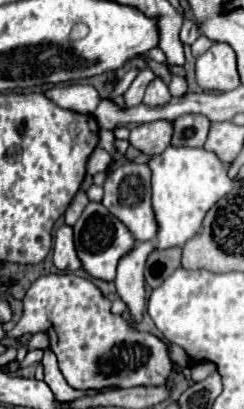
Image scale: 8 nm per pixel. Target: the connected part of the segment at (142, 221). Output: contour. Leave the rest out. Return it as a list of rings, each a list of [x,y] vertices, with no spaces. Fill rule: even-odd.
[[[125,164],[121,168],[117,168],[103,184],[105,188],[105,196],[103,196],[103,206],[117,216],[135,236],[137,242],[147,242],[155,238],[155,230],[159,230],[159,226],[155,226],[155,212],[151,210],[151,182],[149,182],[149,168],[147,164]]]

